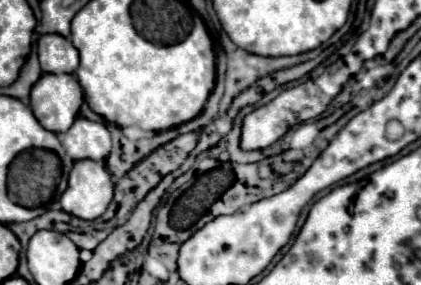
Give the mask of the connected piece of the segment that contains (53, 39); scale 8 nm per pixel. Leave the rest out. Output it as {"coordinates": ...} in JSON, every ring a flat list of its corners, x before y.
{"coordinates":[[42,35,38,39,42,73,74,73,78,67,76,47,62,35]]}

